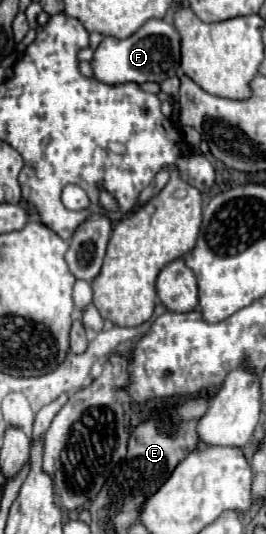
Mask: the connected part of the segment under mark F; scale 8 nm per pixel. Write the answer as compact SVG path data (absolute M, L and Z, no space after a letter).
M151 19L127 39L105 37L95 51L93 69L95 69L95 79L103 83L125 83L125 81L161 83L163 79L173 77L177 73L179 59L181 57L179 57L177 29L171 23L165 23L163 19Z

